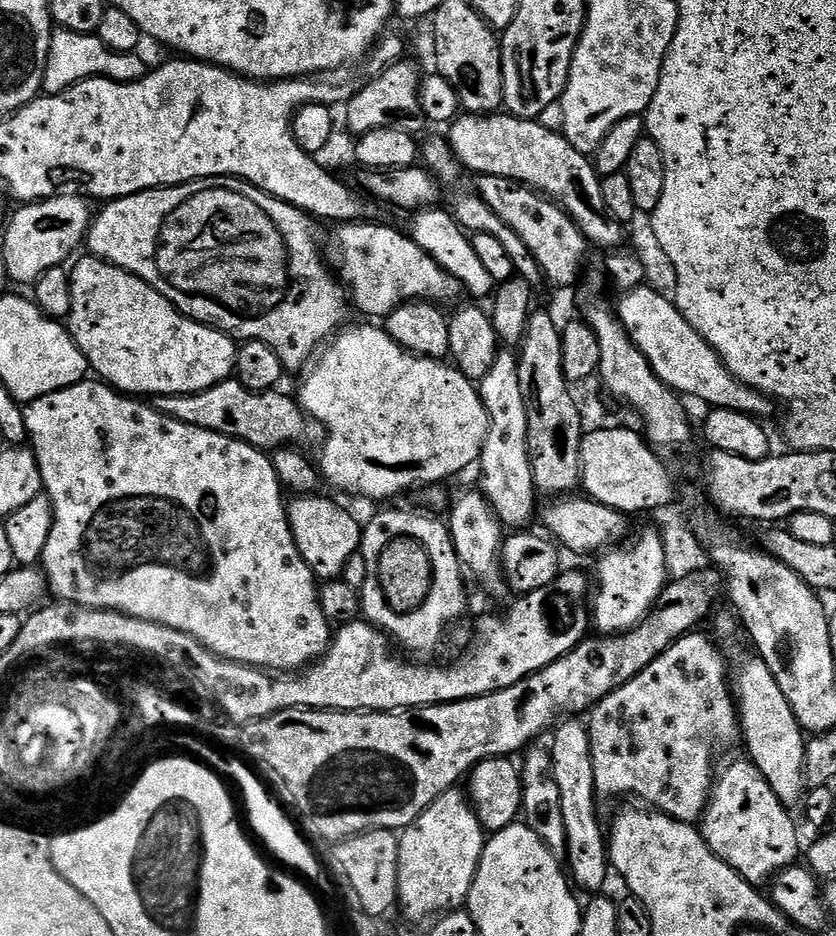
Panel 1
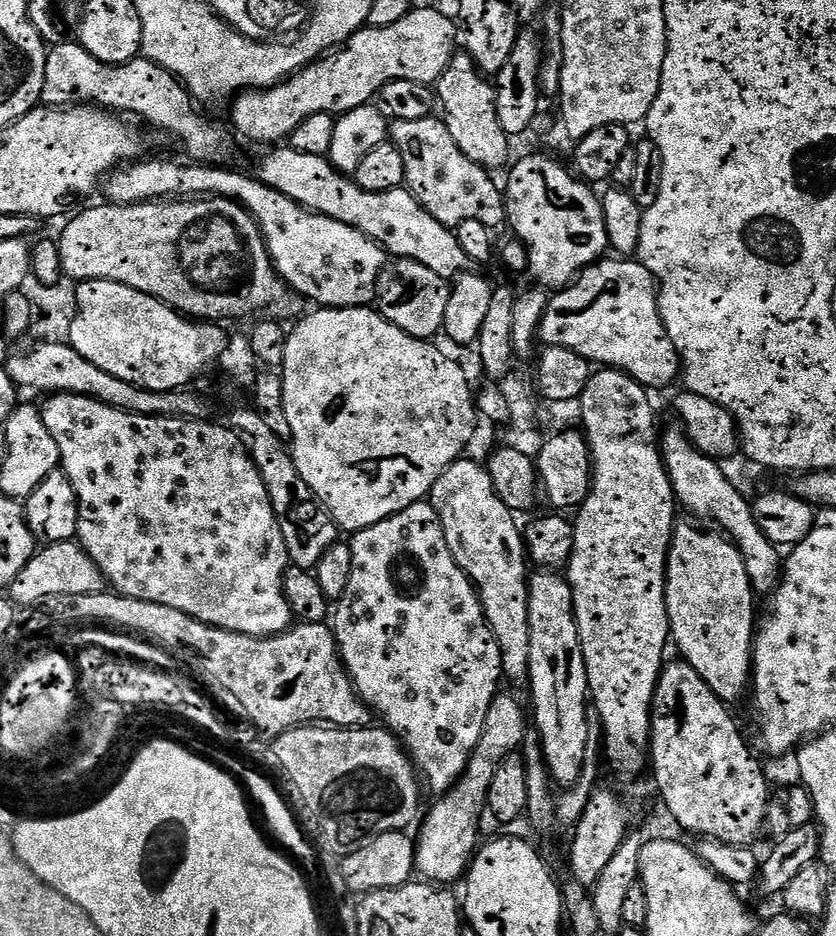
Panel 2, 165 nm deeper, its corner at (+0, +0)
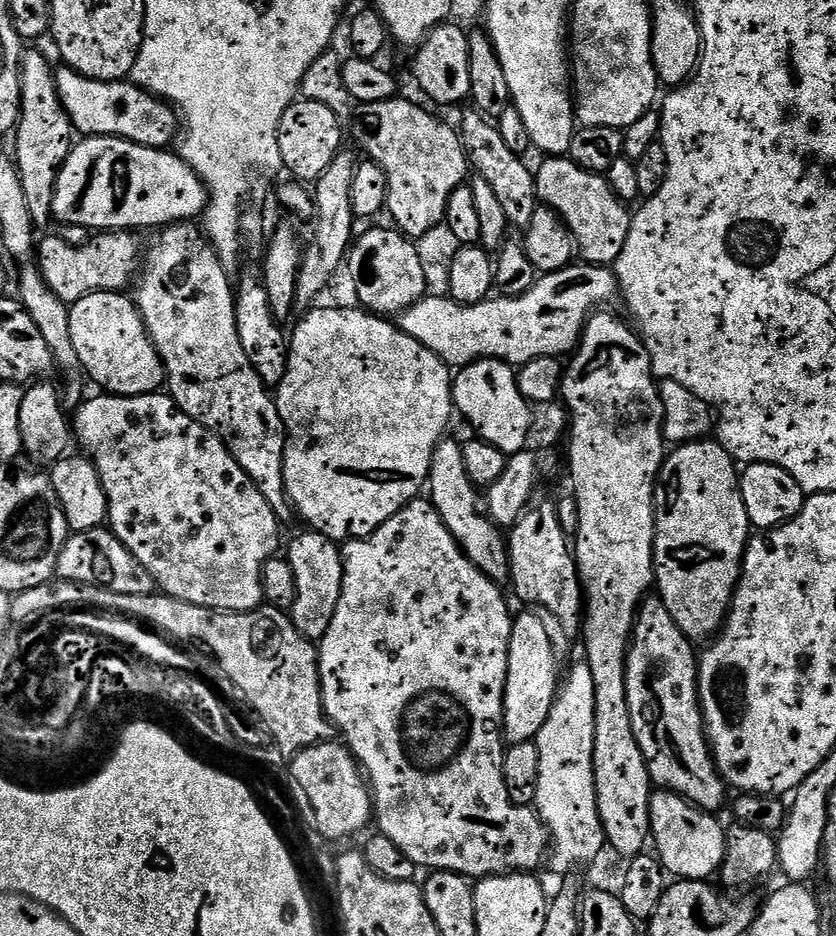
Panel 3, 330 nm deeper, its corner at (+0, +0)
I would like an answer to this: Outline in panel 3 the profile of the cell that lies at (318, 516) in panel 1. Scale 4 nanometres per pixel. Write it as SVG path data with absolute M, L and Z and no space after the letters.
M181 222L173 224L165 227L157 236L160 237L157 238L156 245L154 245L149 252L147 249L146 267L139 277L138 285L140 284L140 289L134 292L134 299L136 301L136 308L140 312L140 317L143 318L144 325L148 328L148 337L151 338L152 344L156 348L156 353L160 355L160 360L164 363L167 395L171 396L172 401L178 405L183 412L187 412L190 418L194 418L198 421L203 428L209 428L210 431L228 447L230 454L242 466L242 470L246 470L248 477L262 490L262 498L266 498L266 502L270 502L276 519L280 521L281 525L288 526L288 523L294 520L294 509L292 507L292 501L288 498L286 482L284 481L284 449L286 447L284 423L280 417L280 409L276 406L273 393L264 385L262 378L258 378L254 366L250 366L250 358L246 358L246 350L242 350L242 342L238 342L236 297L234 295L233 281L229 280L226 270L222 266L222 262L218 262L218 254L202 235L201 229L197 227L195 223Z

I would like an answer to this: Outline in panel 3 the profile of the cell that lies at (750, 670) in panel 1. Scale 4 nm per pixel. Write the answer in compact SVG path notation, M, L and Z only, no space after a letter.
M705 438L691 444L681 444L667 453L656 485L656 545L654 546L654 584L658 598L670 610L670 618L693 642L707 641L724 627L732 596L740 582L740 565L750 539L746 502L740 493L740 472L737 461L723 444Z

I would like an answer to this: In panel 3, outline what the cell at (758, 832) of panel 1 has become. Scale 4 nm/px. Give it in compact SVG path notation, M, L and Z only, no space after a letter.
M659 598L645 599L632 629L632 639L628 645L628 665L626 666L626 702L630 710L630 722L634 738L648 764L648 773L657 789L674 792L697 808L715 813L730 795L724 778L716 769L716 759L708 744L708 733L704 731L704 715L700 709L700 687L698 686L698 652L693 641L670 618L670 610Z

